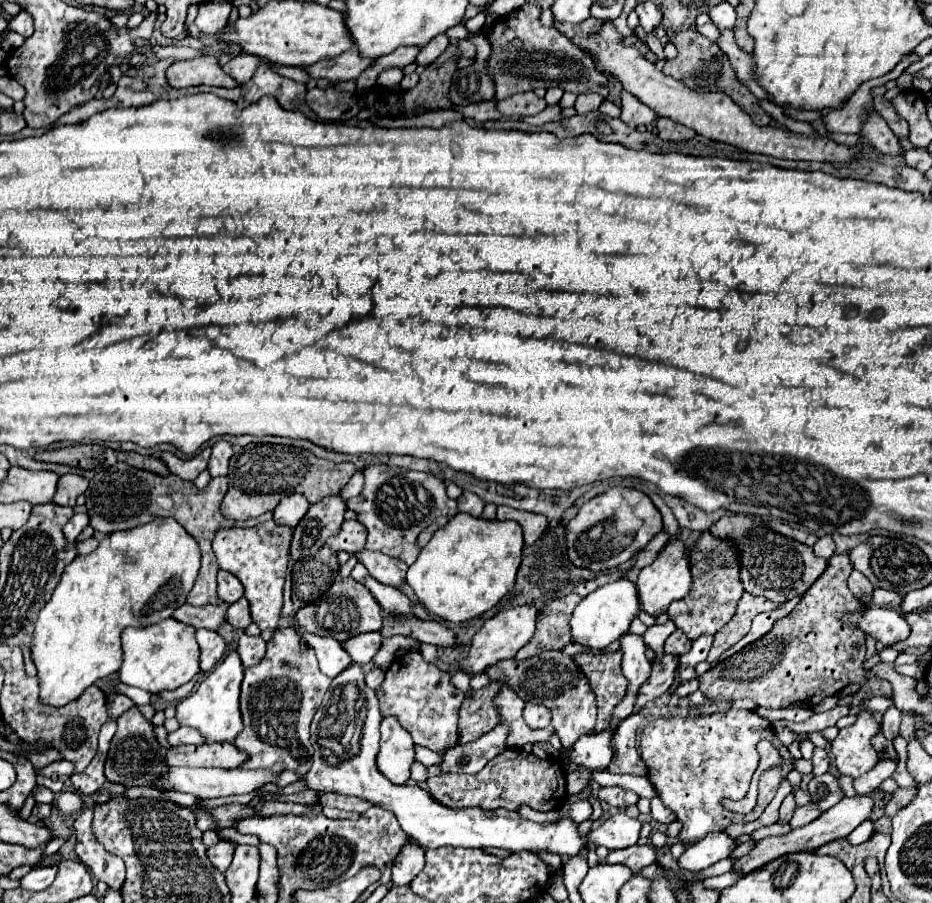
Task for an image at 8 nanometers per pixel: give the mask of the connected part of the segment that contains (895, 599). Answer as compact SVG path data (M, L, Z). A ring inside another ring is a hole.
M880 588L880 590L872 592L872 602L874 602L874 606L894 606L894 608L898 608L900 596L894 594L894 592L888 592L888 590Z

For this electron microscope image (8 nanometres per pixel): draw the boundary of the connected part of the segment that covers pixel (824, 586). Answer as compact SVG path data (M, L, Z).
M834 554L828 560L826 572L802 596L792 614L776 622L764 638L702 674L698 678L700 690L714 702L750 698L764 708L788 708L792 704L814 708L826 696L838 694L848 684L864 688L868 684L862 668L866 634L858 626L844 622L846 614L864 610L864 604L848 590L850 572L852 564L848 554Z

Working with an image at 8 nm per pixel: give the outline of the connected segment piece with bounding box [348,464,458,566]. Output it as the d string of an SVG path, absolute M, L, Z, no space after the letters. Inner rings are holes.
M374 464L364 468L364 490L358 498L348 500L348 508L358 512L358 520L368 530L366 548L382 552L390 558L400 558L408 566L416 562L416 536L430 526L438 516L454 516L458 512L456 500L446 496L446 486L440 478L408 468Z

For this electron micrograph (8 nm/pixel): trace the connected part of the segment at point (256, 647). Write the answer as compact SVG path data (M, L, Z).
M242 634L238 640L238 648L236 648L240 660L244 666L252 666L256 662L262 660L264 652L266 652L266 642L260 636L248 636Z

